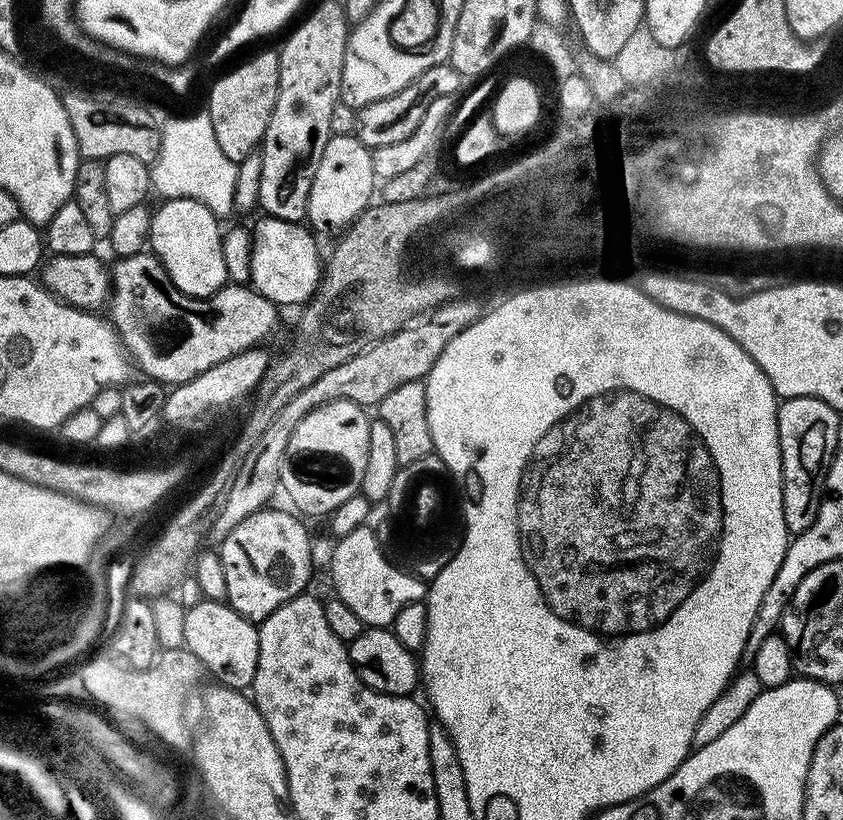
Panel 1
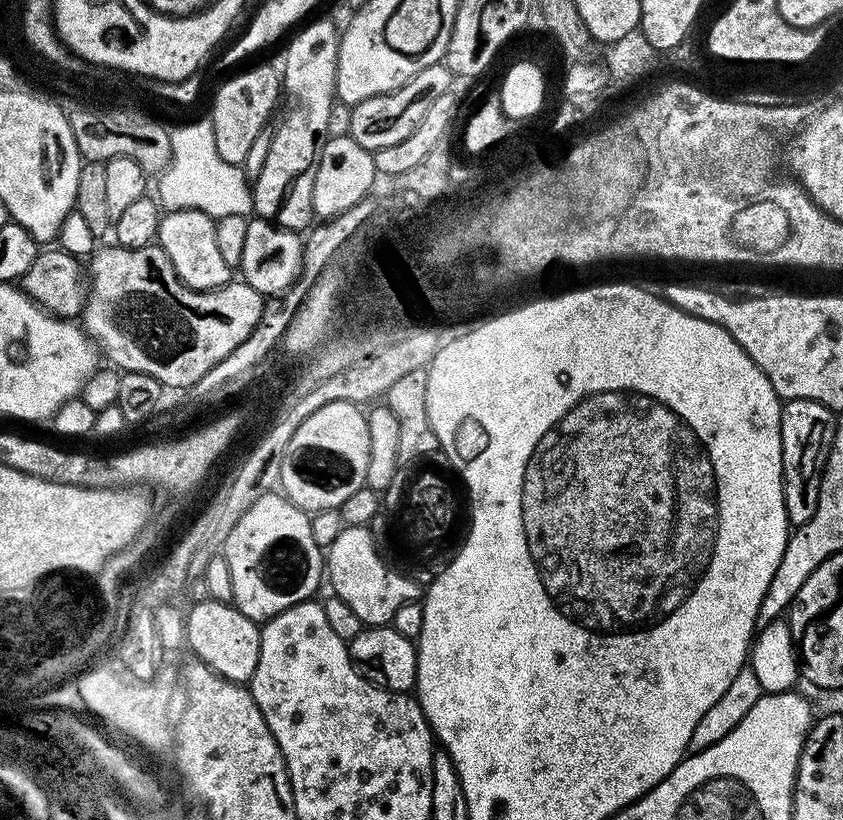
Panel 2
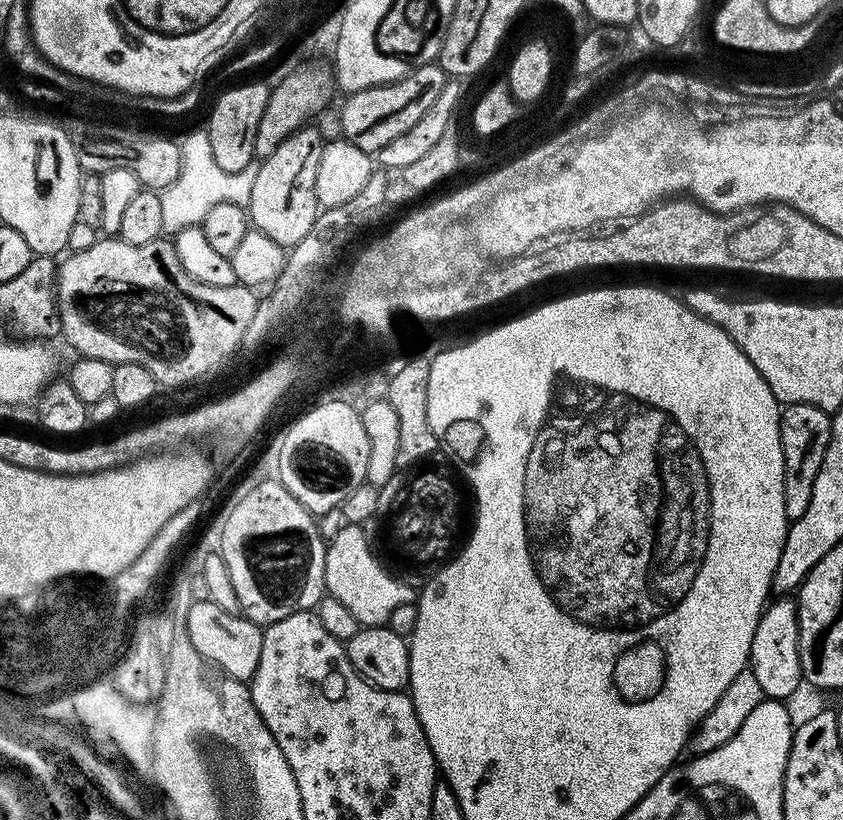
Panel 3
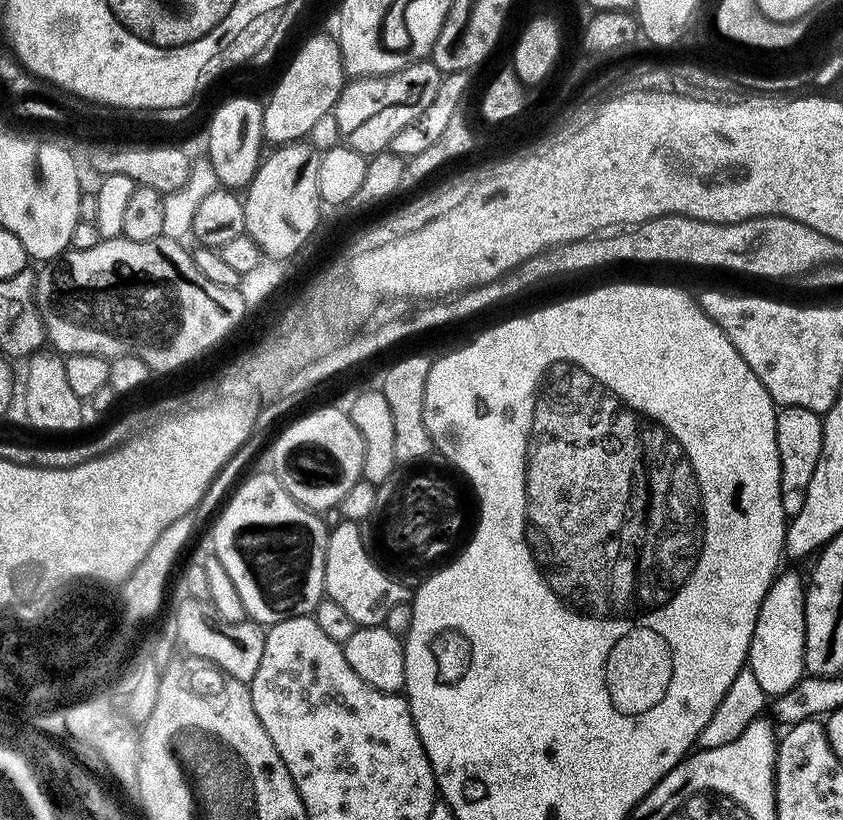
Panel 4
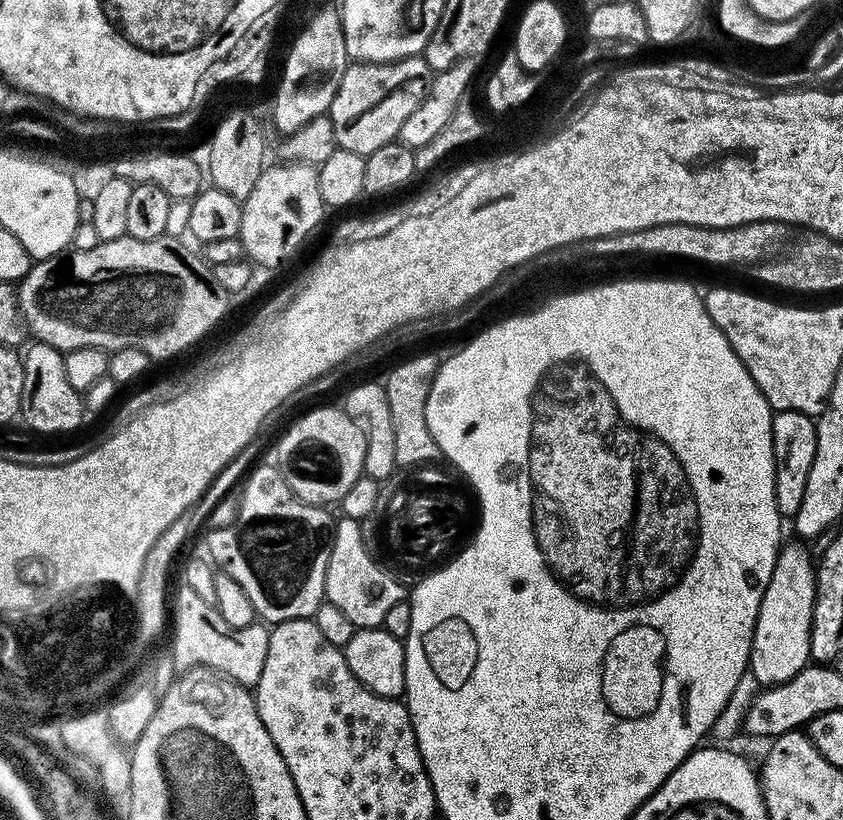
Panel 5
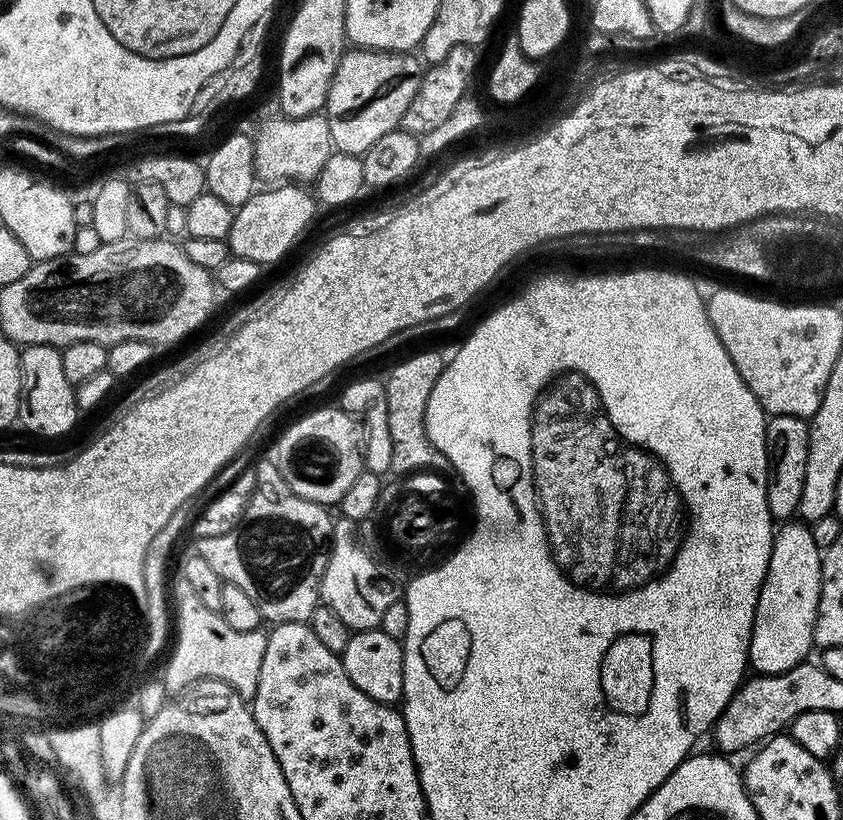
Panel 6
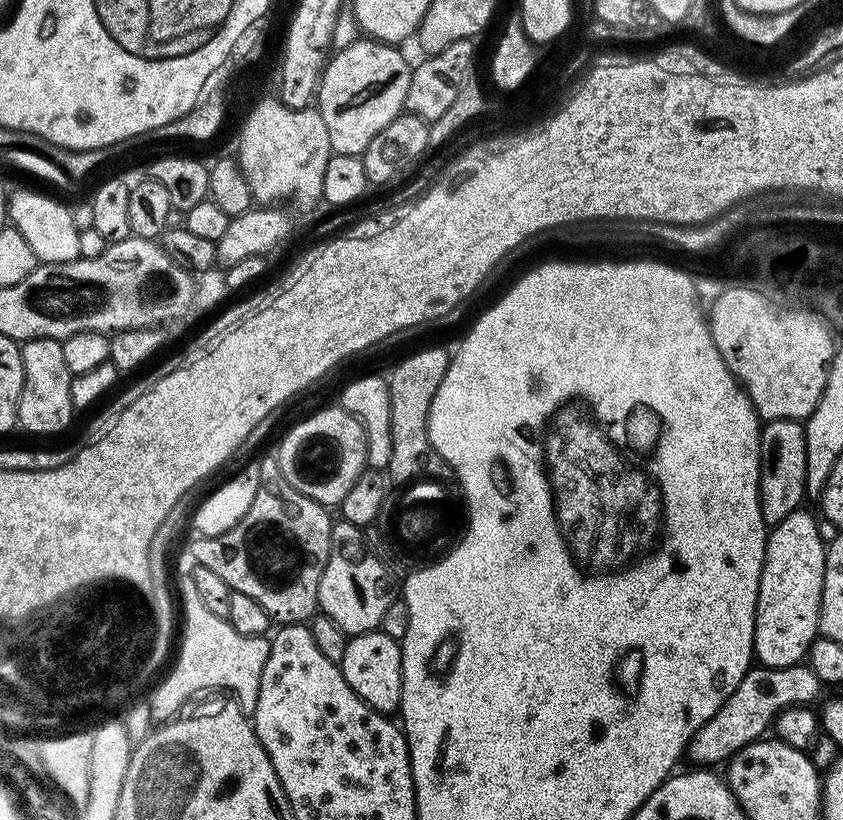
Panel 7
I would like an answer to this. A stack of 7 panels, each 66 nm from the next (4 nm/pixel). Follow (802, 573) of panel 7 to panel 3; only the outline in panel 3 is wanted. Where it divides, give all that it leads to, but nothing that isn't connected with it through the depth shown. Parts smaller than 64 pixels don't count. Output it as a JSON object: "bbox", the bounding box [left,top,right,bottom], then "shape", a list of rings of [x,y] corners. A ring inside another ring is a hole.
{"bbox":[750,598,802,702],"shape":[[[792,598],[773,599],[760,615],[758,630],[754,630],[750,668],[758,678],[765,697],[781,702],[787,701],[787,696],[794,695],[796,687],[802,684],[796,605],[797,601]]]}

